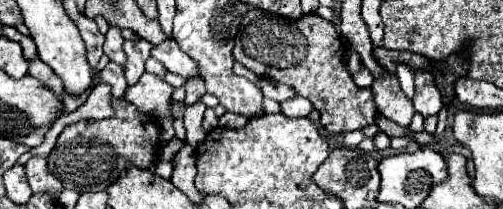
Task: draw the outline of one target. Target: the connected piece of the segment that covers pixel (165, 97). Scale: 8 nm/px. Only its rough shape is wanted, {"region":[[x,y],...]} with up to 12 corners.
{"region":[[145,72],[125,98],[157,120],[171,118],[173,86]]}

